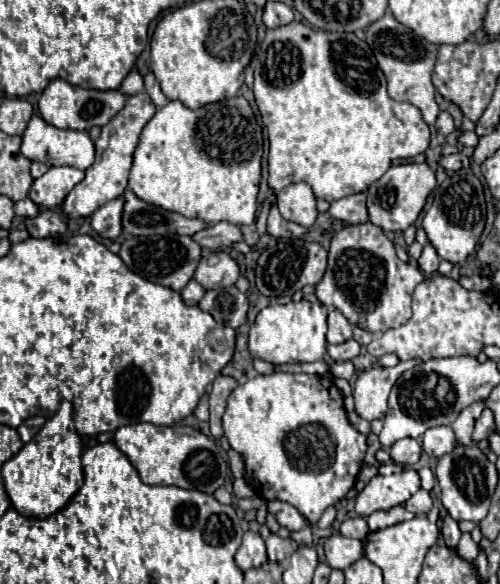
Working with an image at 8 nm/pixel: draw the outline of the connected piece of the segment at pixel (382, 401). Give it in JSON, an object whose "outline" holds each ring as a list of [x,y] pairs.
{"outline":[[[414,358],[408,362],[400,362],[394,368],[372,368],[368,372],[362,372],[354,386],[356,412],[368,422],[382,420],[388,410],[388,396],[390,396],[394,382],[400,378],[404,370],[414,368],[420,362],[422,360]]]}

